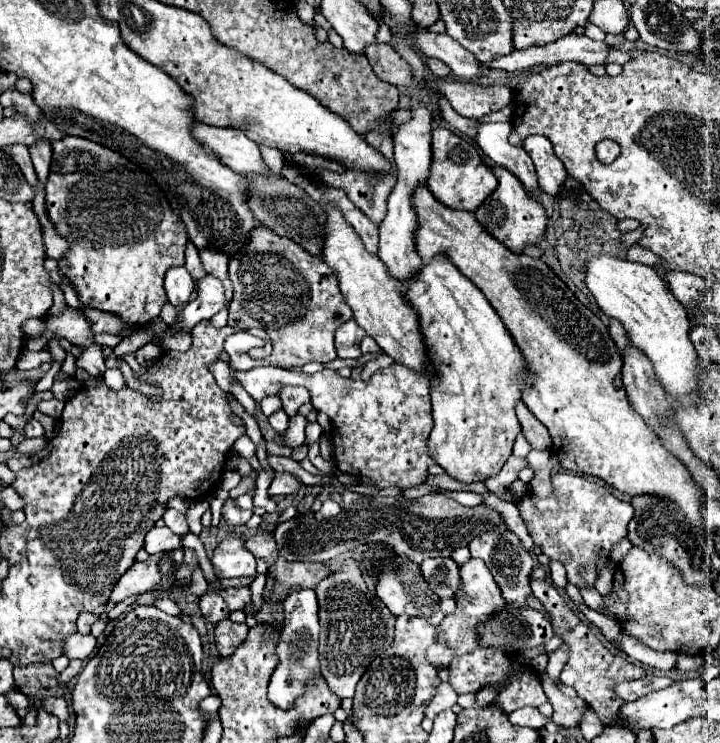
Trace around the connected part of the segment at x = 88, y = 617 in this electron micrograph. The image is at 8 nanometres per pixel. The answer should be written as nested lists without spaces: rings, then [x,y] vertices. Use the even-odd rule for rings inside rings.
[[[81,614],[79,618],[77,618],[77,632],[79,634],[89,634],[91,632],[91,624],[95,622],[95,620],[99,620],[99,616],[95,616],[95,614]]]

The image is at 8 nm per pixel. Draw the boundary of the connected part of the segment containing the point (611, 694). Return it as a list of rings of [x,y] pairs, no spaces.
[[[531,580],[531,588],[535,598],[545,606],[545,610],[549,612],[551,620],[553,620],[553,630],[557,636],[563,638],[563,642],[567,642],[571,646],[571,654],[569,660],[561,672],[561,682],[567,686],[573,686],[577,690],[577,694],[597,712],[597,716],[601,718],[603,724],[611,724],[617,718],[619,708],[625,704],[621,698],[617,698],[615,694],[615,686],[617,682],[625,682],[625,680],[637,680],[641,676],[645,676],[645,670],[631,664],[629,660],[615,656],[613,652],[609,652],[601,640],[589,630],[587,624],[583,624],[579,620],[577,614],[571,612],[571,608],[565,604],[563,596],[559,594],[559,590],[545,582],[545,580]]]

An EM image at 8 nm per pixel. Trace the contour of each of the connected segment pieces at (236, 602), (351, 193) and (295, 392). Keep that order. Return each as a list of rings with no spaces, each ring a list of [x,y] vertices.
[[[225,588],[225,590],[219,590],[219,594],[231,612],[243,610],[251,602],[251,590],[249,588]]]
[[[323,172],[323,184],[341,188],[349,196],[349,200],[377,226],[385,218],[387,198],[397,182],[395,174],[373,174],[373,172],[357,172],[357,174],[341,174]]]
[[[285,386],[279,394],[281,402],[283,402],[283,410],[287,412],[287,416],[295,416],[297,408],[305,402],[309,402],[309,390],[299,388],[299,386]]]

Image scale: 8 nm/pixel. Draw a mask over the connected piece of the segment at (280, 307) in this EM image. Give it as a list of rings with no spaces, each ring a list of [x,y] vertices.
[[[255,230],[249,234],[249,246],[229,260],[229,280],[233,284],[233,300],[229,304],[229,326],[235,328],[253,328],[259,326],[267,330],[273,340],[273,354],[265,360],[259,360],[257,366],[277,366],[277,368],[301,368],[307,362],[331,362],[337,358],[333,336],[335,330],[353,318],[353,310],[345,304],[339,282],[333,270],[321,260],[307,254],[293,240],[281,238],[271,230]]]

